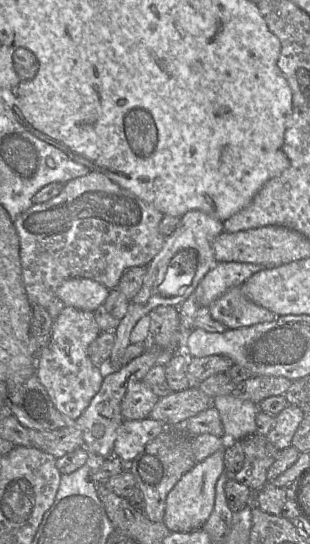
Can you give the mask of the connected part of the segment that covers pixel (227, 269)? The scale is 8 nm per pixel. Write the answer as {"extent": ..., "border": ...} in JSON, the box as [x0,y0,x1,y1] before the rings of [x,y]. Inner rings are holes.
{"extent":[194,261,263,306],"border":[[[216,261],[197,286],[194,295],[200,306],[209,306],[228,289],[242,285],[263,268],[261,264]]]}

